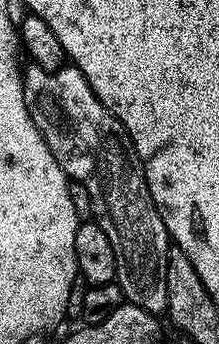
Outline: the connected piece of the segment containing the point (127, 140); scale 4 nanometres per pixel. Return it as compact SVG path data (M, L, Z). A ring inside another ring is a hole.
M34 64L28 67L21 75L23 99L29 108L29 116L33 124L37 124L45 144L49 144L57 164L61 164L68 179L85 184L85 188L89 188L94 221L99 223L105 236L109 236L109 244L113 244L115 281L122 288L124 299L145 312L162 315L167 308L169 235L159 215L159 207L155 205L151 195L151 189L147 186L147 177L143 175L143 162L137 156L131 138L107 107L101 104L101 100L97 100L93 88L89 88L85 76L78 68L70 64L53 71Z

